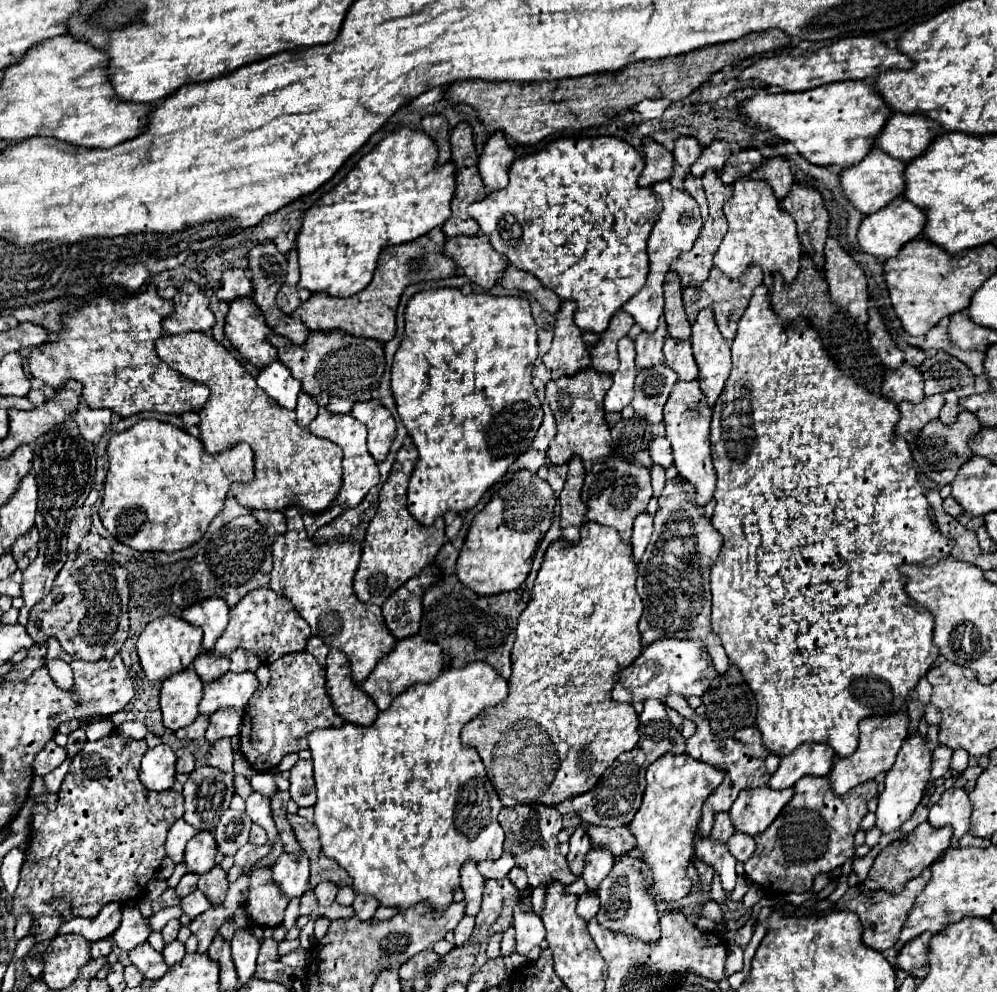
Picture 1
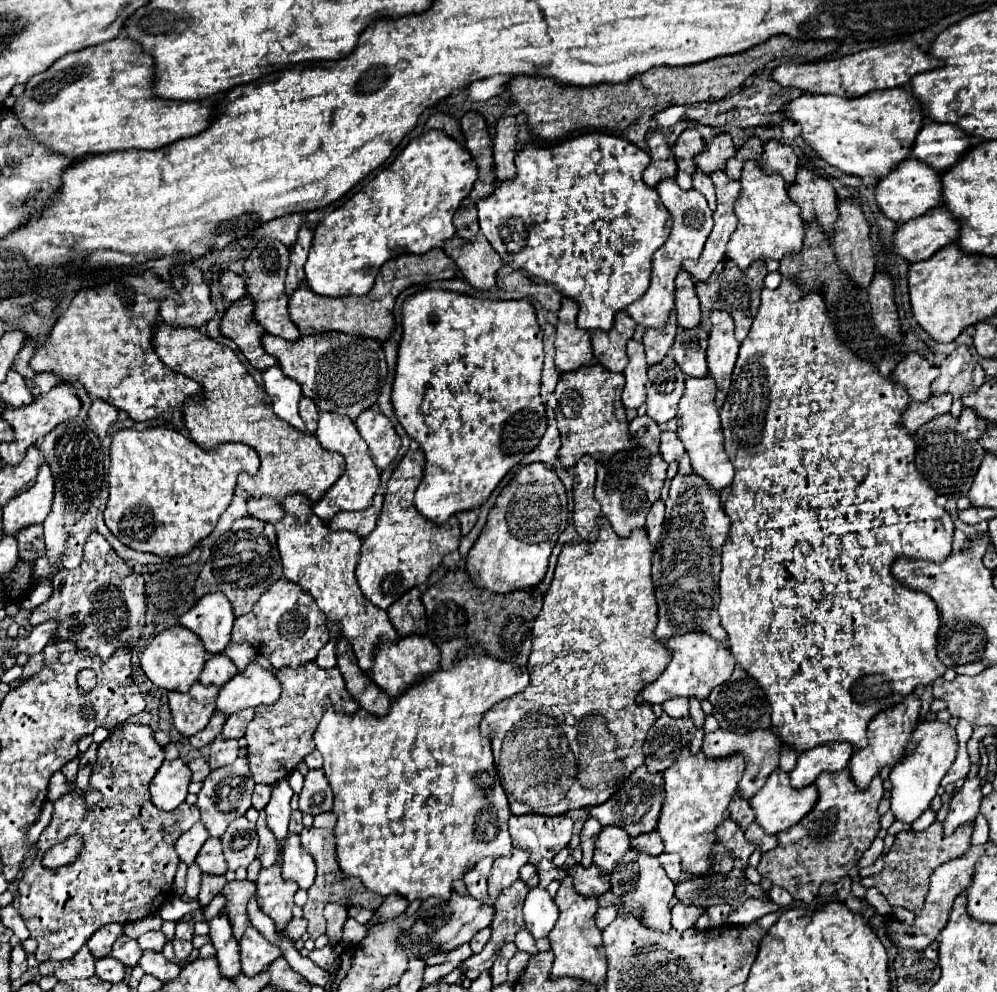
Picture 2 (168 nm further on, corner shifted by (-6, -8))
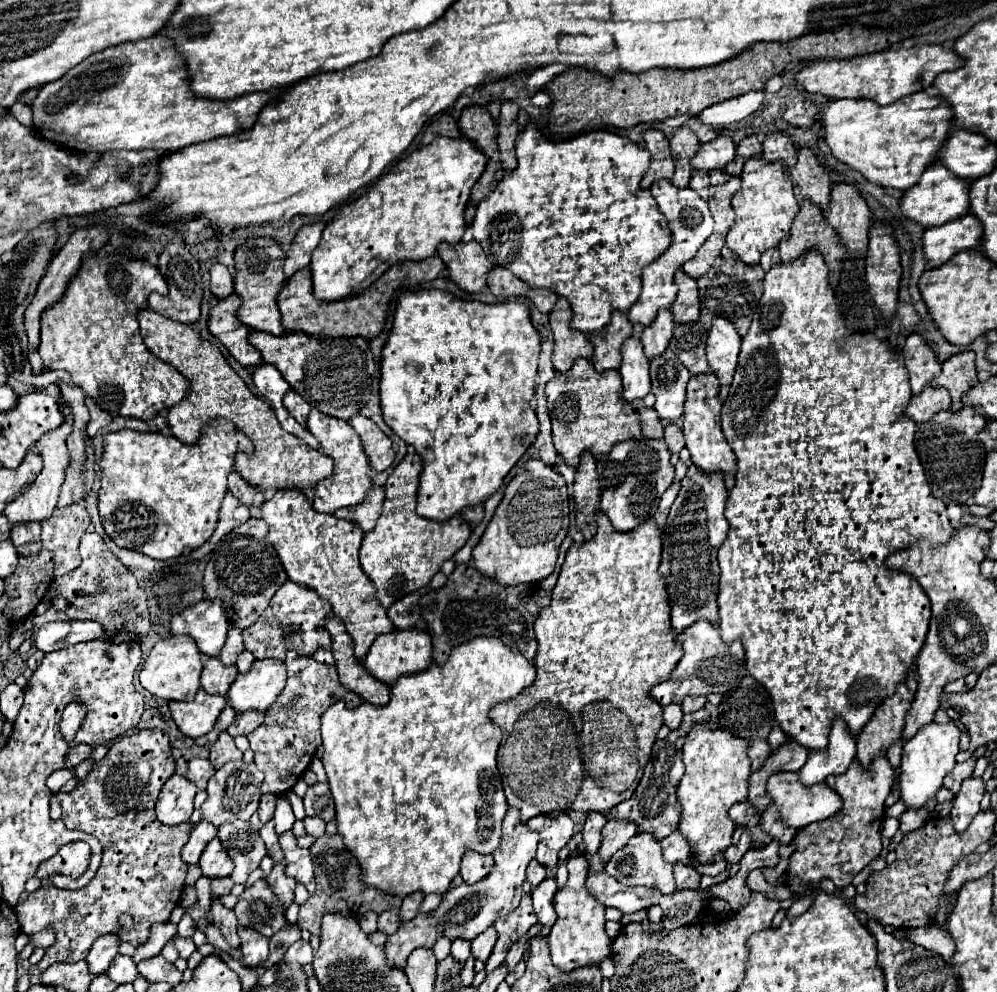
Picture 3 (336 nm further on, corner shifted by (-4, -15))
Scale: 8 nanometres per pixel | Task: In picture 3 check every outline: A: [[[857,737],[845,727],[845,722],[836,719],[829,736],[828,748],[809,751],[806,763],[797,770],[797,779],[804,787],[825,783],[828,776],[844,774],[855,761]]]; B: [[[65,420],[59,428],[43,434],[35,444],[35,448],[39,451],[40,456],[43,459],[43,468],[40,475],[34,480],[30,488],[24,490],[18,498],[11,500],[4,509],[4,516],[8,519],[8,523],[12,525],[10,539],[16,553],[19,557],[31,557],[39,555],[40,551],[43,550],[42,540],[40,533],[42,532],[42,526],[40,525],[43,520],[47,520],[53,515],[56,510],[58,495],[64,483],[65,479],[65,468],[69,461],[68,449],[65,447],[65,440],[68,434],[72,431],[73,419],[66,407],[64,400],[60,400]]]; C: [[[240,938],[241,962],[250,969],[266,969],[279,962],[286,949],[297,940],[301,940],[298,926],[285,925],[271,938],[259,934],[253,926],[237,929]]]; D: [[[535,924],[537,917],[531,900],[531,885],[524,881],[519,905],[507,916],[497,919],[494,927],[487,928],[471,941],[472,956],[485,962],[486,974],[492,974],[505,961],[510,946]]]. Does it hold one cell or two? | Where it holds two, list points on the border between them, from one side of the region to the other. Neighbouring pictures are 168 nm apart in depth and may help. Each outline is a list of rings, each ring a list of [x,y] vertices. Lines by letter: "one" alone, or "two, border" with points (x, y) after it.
A: one
B: two, border (39, 523), (31, 521), (14, 523), (12, 525)
C: two, border (269, 938), (268, 954), (260, 967)
D: two, border (494, 927), (496, 931), (495, 942), (485, 962)

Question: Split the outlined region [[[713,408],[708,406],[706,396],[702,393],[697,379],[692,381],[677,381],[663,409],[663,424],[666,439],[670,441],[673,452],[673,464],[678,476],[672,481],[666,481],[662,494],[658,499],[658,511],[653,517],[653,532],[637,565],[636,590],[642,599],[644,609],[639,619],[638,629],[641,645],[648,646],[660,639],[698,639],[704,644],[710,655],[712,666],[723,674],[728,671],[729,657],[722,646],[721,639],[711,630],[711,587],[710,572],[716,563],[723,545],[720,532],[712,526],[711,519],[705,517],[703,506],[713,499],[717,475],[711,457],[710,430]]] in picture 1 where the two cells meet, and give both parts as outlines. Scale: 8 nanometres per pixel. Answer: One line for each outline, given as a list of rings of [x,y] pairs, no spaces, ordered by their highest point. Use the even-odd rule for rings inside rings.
[[[697,379],[677,381],[663,409],[666,439],[670,441],[673,464],[678,476],[695,487],[696,505],[703,507],[713,499],[717,475],[711,457],[710,430],[713,408],[708,406]]]
[[[680,476],[666,481],[657,510],[650,541],[637,565],[635,587],[644,604],[638,624],[641,645],[666,638],[698,639],[718,674],[726,673],[729,657],[720,637],[711,630],[710,572],[723,545],[722,536],[704,516],[704,508],[696,505],[695,487]]]

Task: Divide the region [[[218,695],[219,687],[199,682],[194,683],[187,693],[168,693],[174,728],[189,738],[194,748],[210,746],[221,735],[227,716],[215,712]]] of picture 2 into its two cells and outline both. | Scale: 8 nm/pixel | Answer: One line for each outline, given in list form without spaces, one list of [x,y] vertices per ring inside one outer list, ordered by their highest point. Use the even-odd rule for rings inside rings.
[[[196,682],[187,693],[170,691],[169,706],[174,728],[186,738],[190,738],[206,728],[211,717],[215,715],[215,702],[219,687],[206,686]]]
[[[215,712],[215,715],[211,717],[206,728],[202,729],[202,732],[198,732],[193,736],[190,736],[189,743],[192,747],[200,749],[211,745],[214,742],[214,739],[217,739],[221,735],[223,725],[227,721],[227,716],[224,713]]]

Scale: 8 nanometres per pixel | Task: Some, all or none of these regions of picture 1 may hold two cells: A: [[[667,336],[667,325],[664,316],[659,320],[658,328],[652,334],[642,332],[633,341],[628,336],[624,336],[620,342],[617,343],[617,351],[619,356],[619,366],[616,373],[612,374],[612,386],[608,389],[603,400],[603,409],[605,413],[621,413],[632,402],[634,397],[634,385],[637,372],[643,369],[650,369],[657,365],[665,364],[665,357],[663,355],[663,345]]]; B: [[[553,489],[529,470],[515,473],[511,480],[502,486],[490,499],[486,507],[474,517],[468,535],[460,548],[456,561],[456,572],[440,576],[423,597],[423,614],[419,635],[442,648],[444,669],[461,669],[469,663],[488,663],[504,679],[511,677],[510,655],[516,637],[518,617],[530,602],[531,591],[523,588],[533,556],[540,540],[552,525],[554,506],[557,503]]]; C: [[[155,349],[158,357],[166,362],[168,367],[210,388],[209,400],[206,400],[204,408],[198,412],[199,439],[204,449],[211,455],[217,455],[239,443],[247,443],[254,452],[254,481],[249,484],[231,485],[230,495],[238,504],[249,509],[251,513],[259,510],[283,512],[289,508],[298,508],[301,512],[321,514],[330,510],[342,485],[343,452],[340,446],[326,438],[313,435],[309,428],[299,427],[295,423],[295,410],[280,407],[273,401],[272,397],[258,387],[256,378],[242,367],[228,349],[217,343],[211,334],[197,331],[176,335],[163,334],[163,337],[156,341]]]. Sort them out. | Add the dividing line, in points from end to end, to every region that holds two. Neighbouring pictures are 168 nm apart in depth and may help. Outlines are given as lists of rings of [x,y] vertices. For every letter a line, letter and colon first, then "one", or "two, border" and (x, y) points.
A: two, border (634, 341), (634, 364), (638, 370)
B: two, border (456, 574), (463, 584), (466, 584), (480, 595), (491, 595), (521, 587)
C: one

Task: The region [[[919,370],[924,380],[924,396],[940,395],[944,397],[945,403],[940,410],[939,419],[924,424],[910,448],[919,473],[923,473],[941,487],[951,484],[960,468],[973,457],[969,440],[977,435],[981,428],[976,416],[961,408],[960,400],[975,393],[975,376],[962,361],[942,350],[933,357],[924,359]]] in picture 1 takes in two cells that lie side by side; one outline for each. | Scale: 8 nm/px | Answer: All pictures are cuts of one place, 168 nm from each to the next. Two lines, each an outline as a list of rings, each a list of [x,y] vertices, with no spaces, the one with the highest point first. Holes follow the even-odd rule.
[[[942,350],[924,359],[919,370],[924,380],[924,396],[944,397],[945,403],[939,414],[941,424],[950,426],[956,423],[962,410],[960,400],[975,393],[972,371],[962,361]]]
[[[961,410],[956,423],[943,425],[939,419],[924,424],[920,434],[915,437],[910,446],[915,466],[919,473],[923,473],[928,479],[937,483],[939,487],[951,484],[960,468],[967,464],[973,457],[969,440],[980,432],[981,428],[976,416],[967,410]]]

